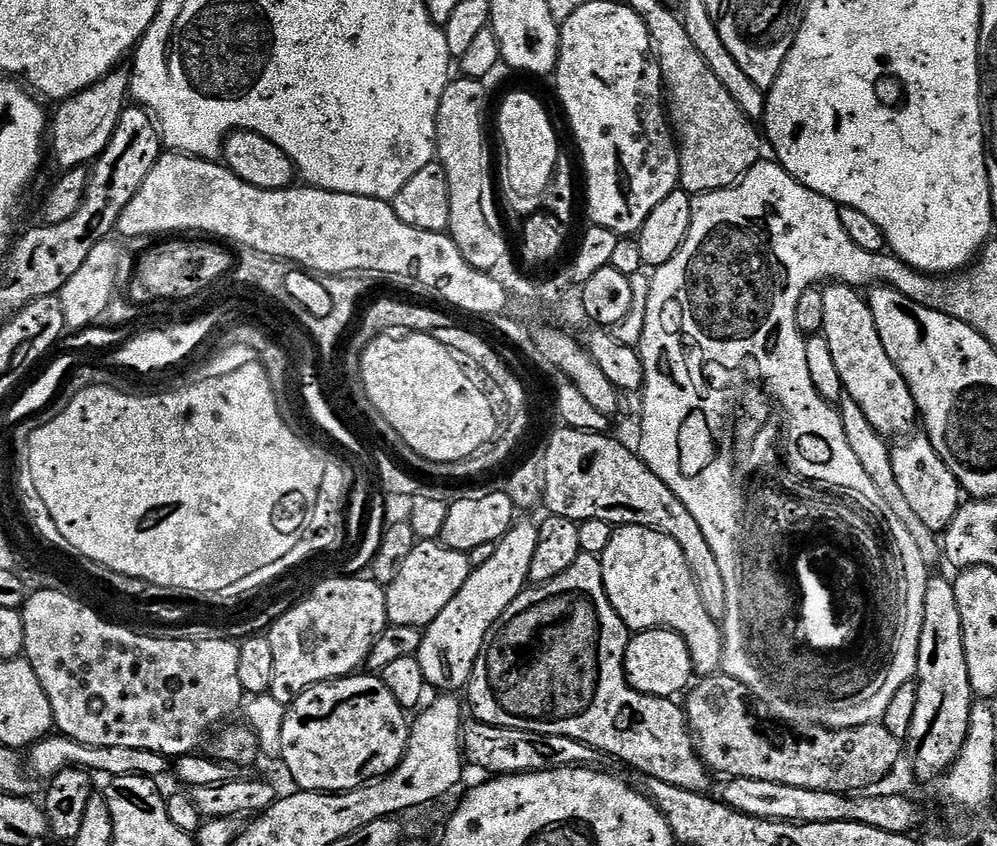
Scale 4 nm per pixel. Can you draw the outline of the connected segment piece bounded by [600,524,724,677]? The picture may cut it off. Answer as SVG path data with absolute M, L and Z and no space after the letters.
M633 524L617 527L600 556L600 565L606 594L629 630L668 628L687 642L693 669L701 677L721 671L724 644L721 625L706 614L686 554L682 554L682 546L674 538Z

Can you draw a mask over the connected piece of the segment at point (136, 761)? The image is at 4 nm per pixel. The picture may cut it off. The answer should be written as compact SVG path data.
M49 734L27 749L26 764L31 775L40 782L49 782L67 768L91 770L93 773L105 772L105 777L108 778L147 776L149 779L161 778L160 776L170 770L169 759L154 751L130 750L130 746L86 746L59 734Z

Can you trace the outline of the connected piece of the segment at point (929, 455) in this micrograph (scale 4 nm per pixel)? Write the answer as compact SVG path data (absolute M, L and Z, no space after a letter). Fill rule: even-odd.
M912 434L901 439L897 443L901 444L891 449L894 474L897 475L899 488L903 491L907 504L918 514L919 521L935 534L940 534L948 527L948 523L960 508L962 489L954 474L950 474L946 462L938 458L928 435L916 435Z

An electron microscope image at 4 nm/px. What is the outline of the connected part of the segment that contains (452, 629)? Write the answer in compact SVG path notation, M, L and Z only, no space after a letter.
M528 518L522 520L513 523L507 536L503 536L496 544L496 549L494 554L490 554L490 559L487 562L482 562L482 566L472 569L462 590L458 590L458 594L454 594L454 598L450 598L446 610L442 610L442 614L438 614L438 618L434 618L434 622L430 622L428 627L423 629L418 655L422 674L426 674L429 689L440 688L436 690L444 694L459 693L459 688L460 691L467 689L468 679L471 678L474 666L478 662L478 654L486 642L486 634L494 626L494 622L498 622L498 618L502 618L506 606L510 606L510 602L514 602L514 598L518 598L518 594L523 592L529 583L530 562L534 562L534 550L538 546L540 529L535 523L531 524Z

